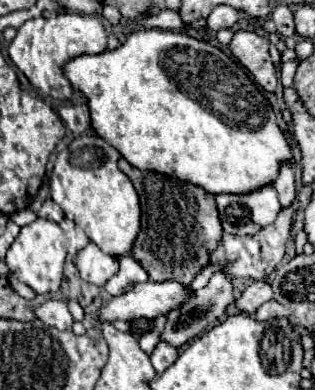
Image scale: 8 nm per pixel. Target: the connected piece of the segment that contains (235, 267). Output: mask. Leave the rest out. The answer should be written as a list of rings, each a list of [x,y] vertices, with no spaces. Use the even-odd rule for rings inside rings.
[[[283,208],[277,216],[277,220],[271,226],[265,226],[259,234],[255,236],[243,236],[235,238],[231,234],[223,234],[219,246],[209,254],[211,264],[219,264],[221,272],[227,278],[251,278],[251,280],[265,280],[267,274],[275,270],[275,266],[283,260],[285,254],[285,244],[291,238],[291,216],[293,208]]]

